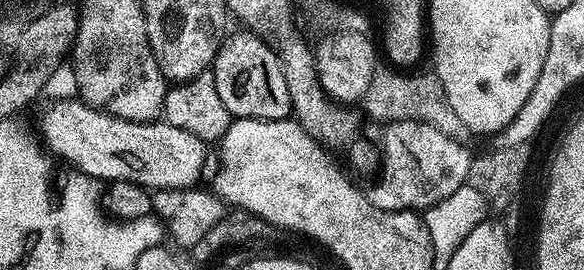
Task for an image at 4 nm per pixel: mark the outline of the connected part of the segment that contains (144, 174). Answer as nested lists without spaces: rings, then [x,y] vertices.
[[[74,99],[74,101],[61,101],[46,113],[45,137],[43,136],[43,141],[50,154],[53,154],[56,158],[60,159],[60,157],[63,157],[65,159],[64,164],[66,166],[74,167],[80,170],[81,173],[86,173],[87,175],[96,177],[98,182],[101,183],[126,181],[127,183],[141,185],[150,191],[156,191],[159,189],[192,189],[198,184],[198,182],[200,182],[197,180],[200,179],[201,172],[205,169],[205,149],[207,149],[207,142],[203,139],[199,139],[195,135],[190,135],[187,131],[179,131],[179,127],[171,127],[166,121],[164,121],[164,119],[158,119],[155,121],[128,121],[127,119],[112,117],[109,113],[102,113],[99,109],[93,109],[80,99]]]

